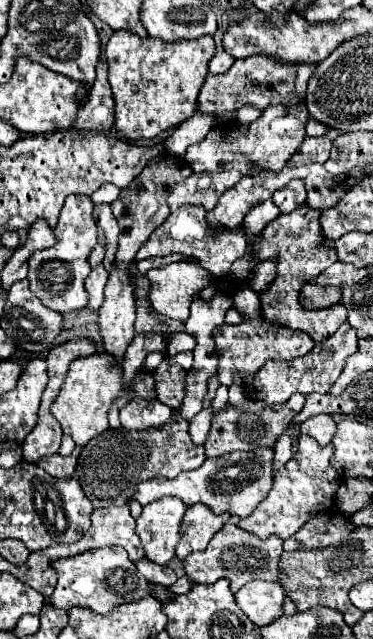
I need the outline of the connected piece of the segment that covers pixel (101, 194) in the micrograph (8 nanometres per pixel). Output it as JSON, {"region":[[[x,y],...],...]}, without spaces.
{"region":[[[107,184],[101,186],[97,191],[95,191],[91,196],[93,204],[107,203],[111,204],[115,199],[118,199],[120,191],[117,190],[107,190]]]}

